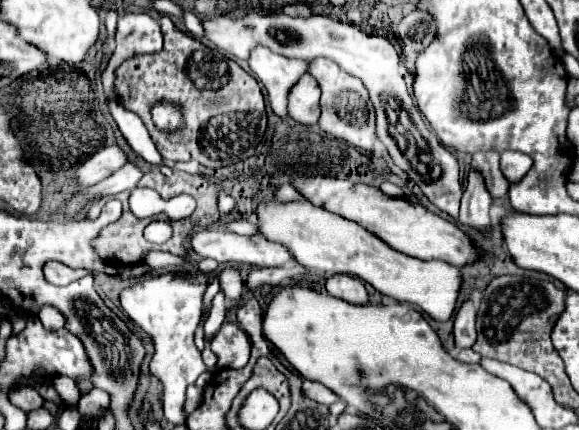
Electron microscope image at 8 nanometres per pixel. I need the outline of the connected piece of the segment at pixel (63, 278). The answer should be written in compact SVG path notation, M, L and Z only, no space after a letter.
M46 262L46 272L44 272L44 278L50 282L50 284L56 284L56 286L66 286L82 276L88 276L90 270L84 270L84 268L70 268L62 262Z

